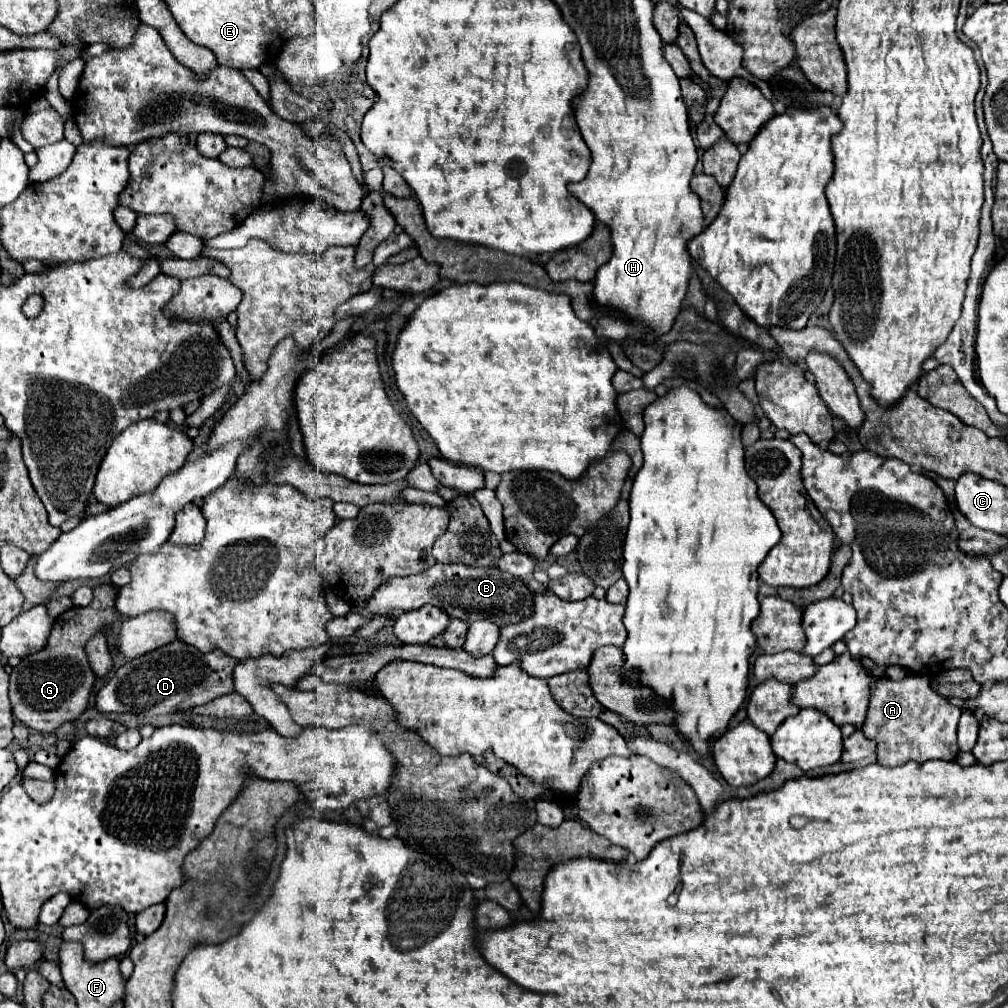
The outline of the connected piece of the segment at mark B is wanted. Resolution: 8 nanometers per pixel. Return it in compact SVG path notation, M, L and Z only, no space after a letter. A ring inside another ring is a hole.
M434 564L422 574L392 578L382 584L366 610L370 614L394 614L416 610L424 604L432 604L448 612L450 618L466 620L468 624L478 620L492 620L498 626L518 624L534 614L532 590L522 578L510 576L500 568L466 568L466 564Z

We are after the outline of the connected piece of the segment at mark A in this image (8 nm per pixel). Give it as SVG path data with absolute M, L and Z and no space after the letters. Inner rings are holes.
M910 672L902 680L874 678L870 688L868 714L862 732L878 744L878 764L900 766L906 762L928 762L928 760L954 760L958 754L956 724L960 708L950 700L938 696L930 688L930 680L924 674Z

